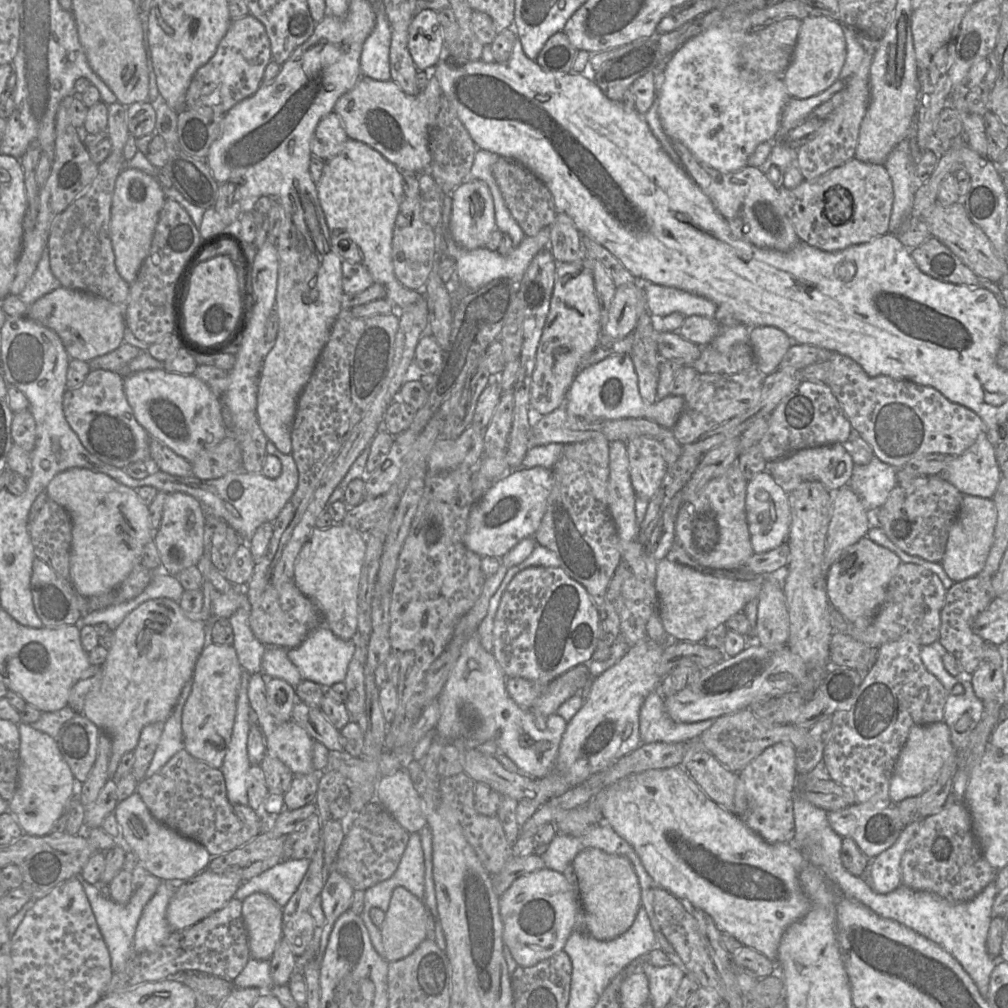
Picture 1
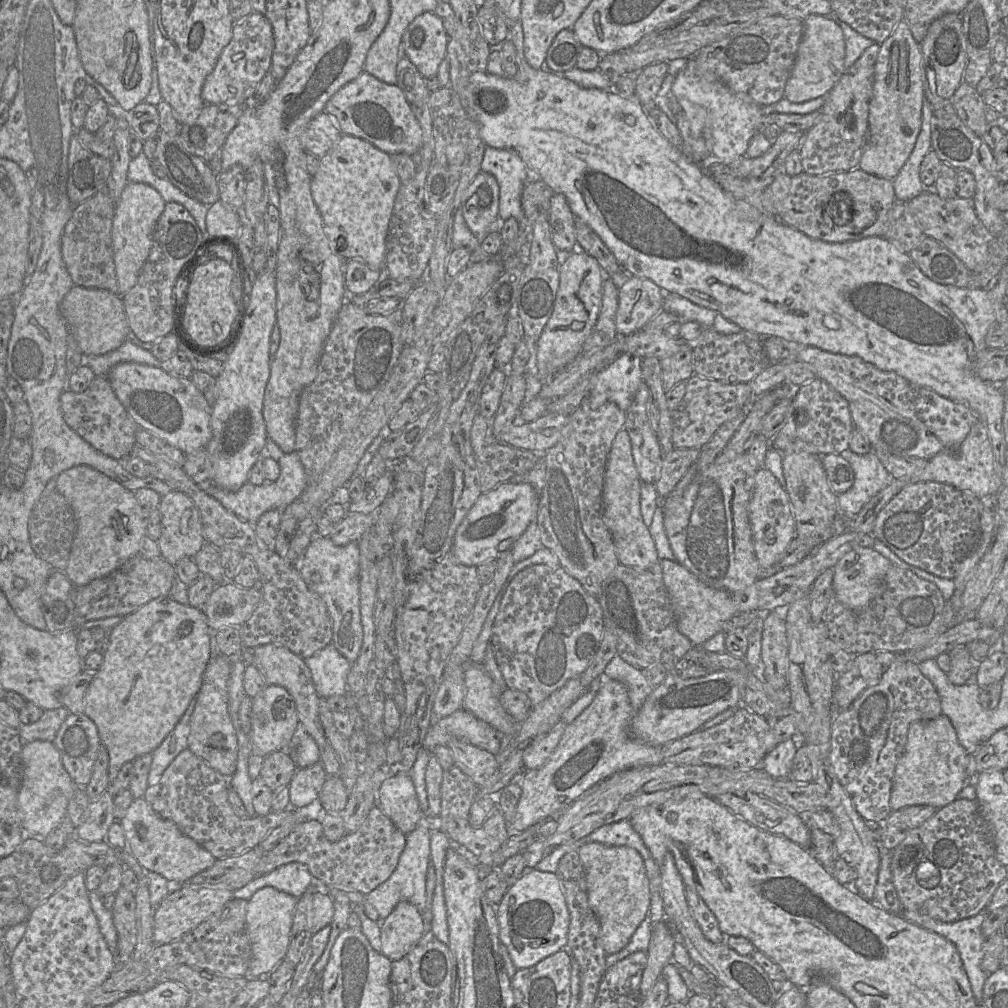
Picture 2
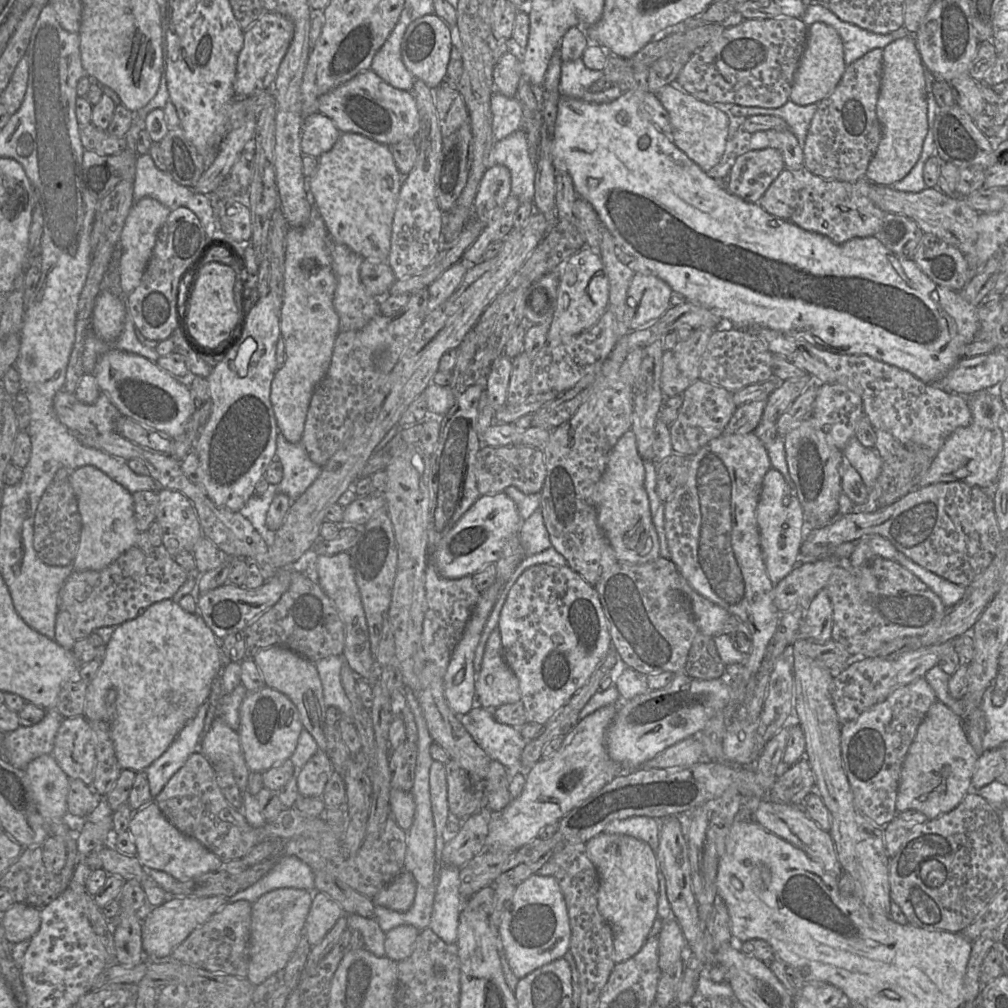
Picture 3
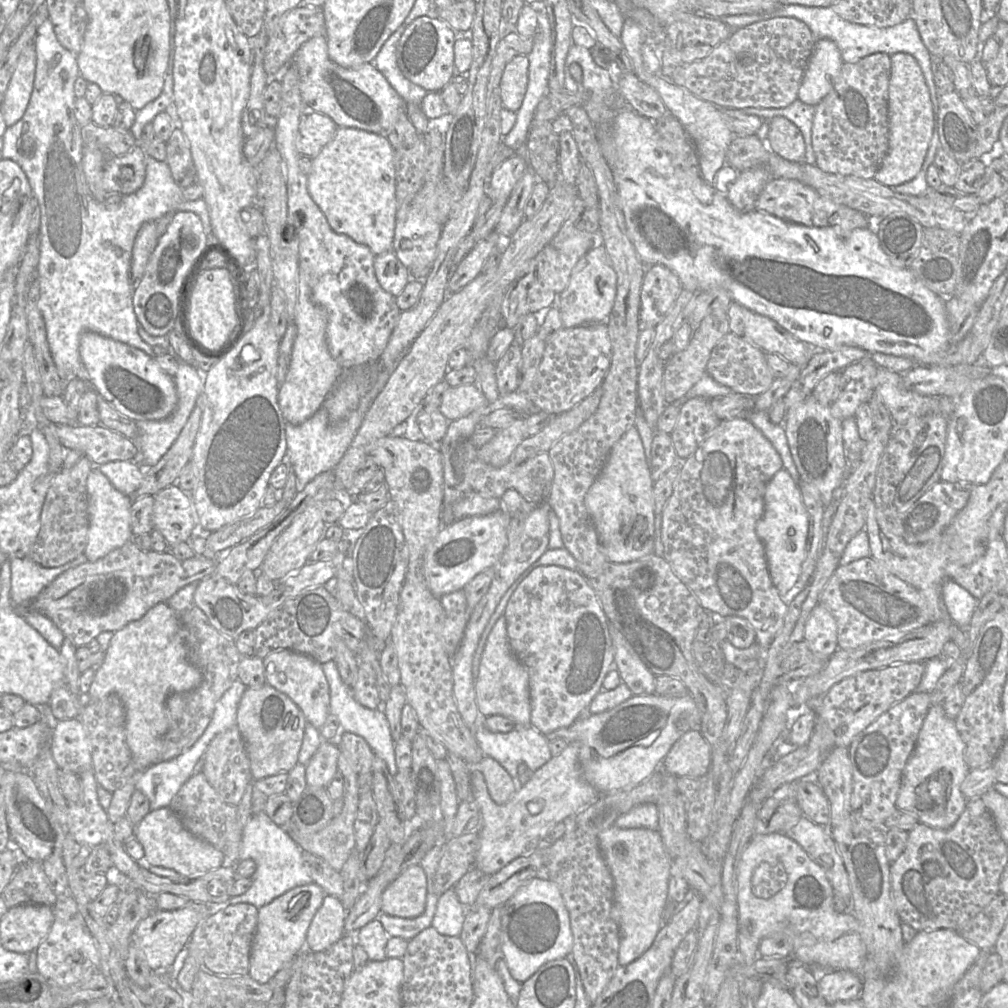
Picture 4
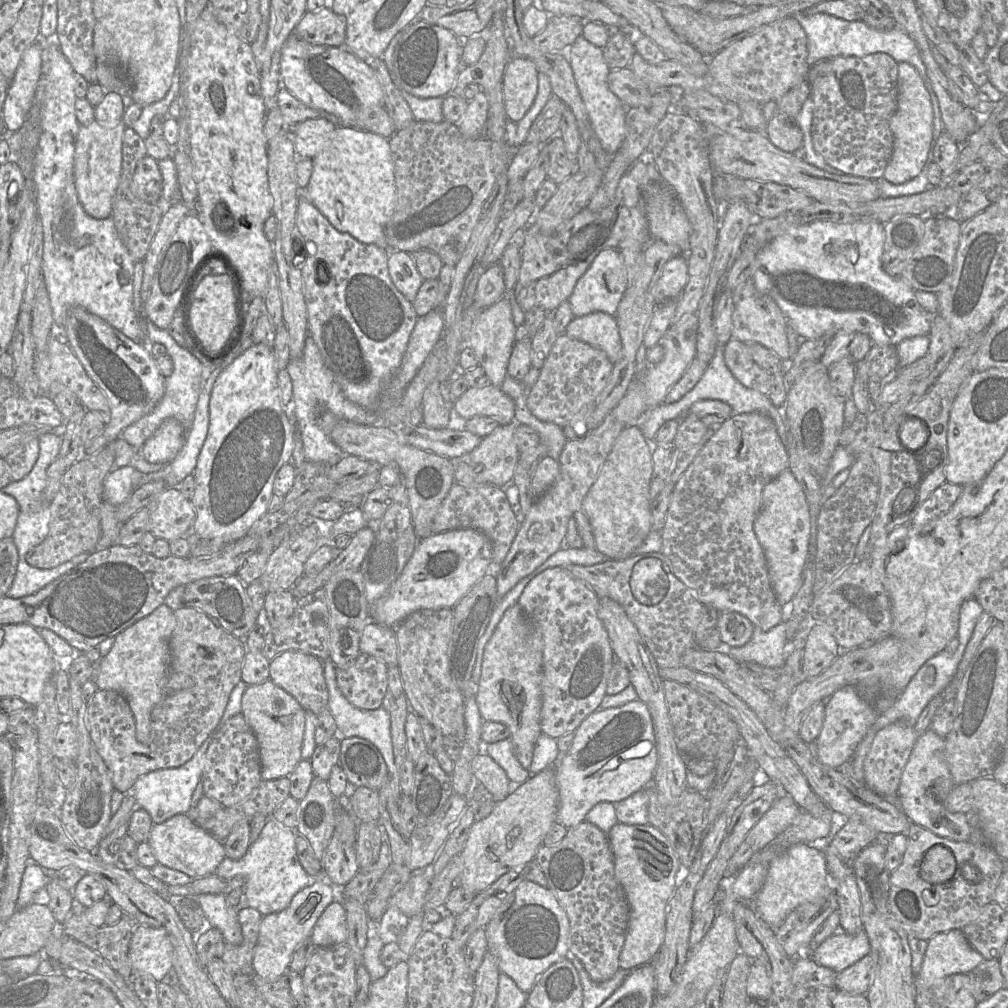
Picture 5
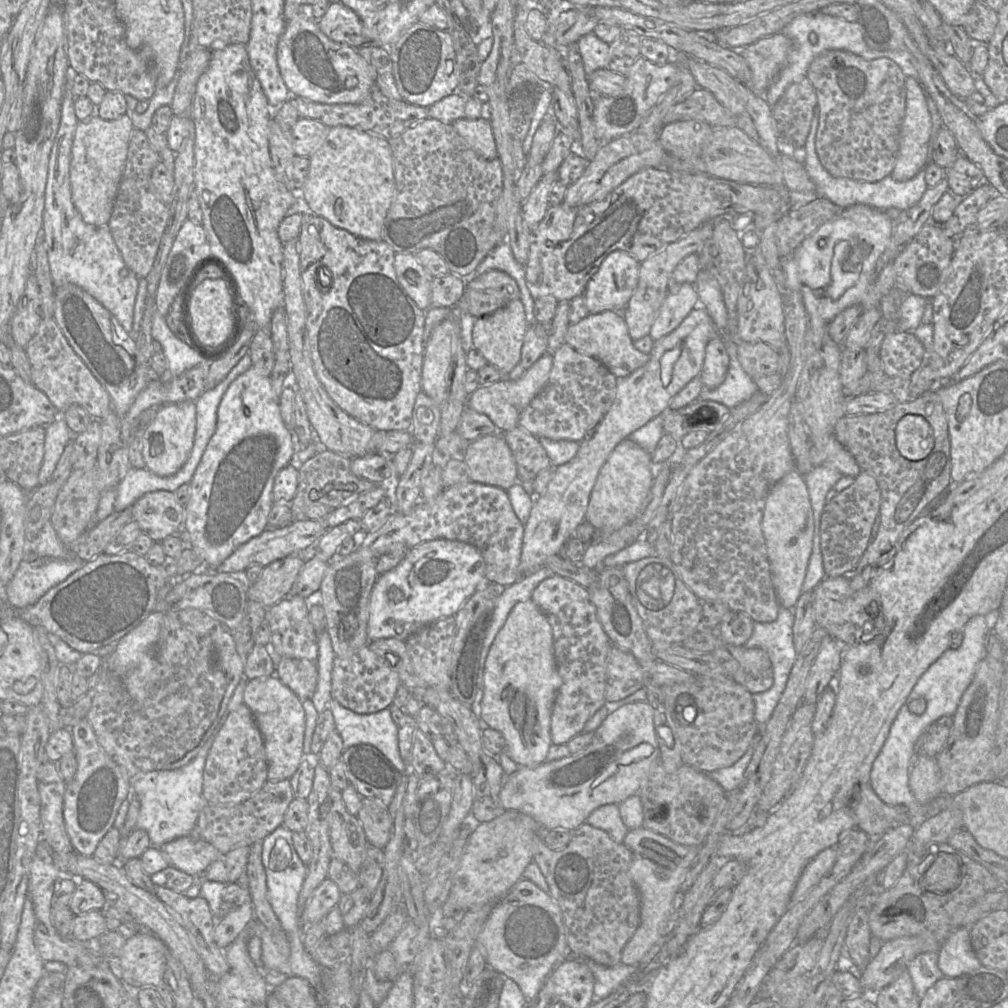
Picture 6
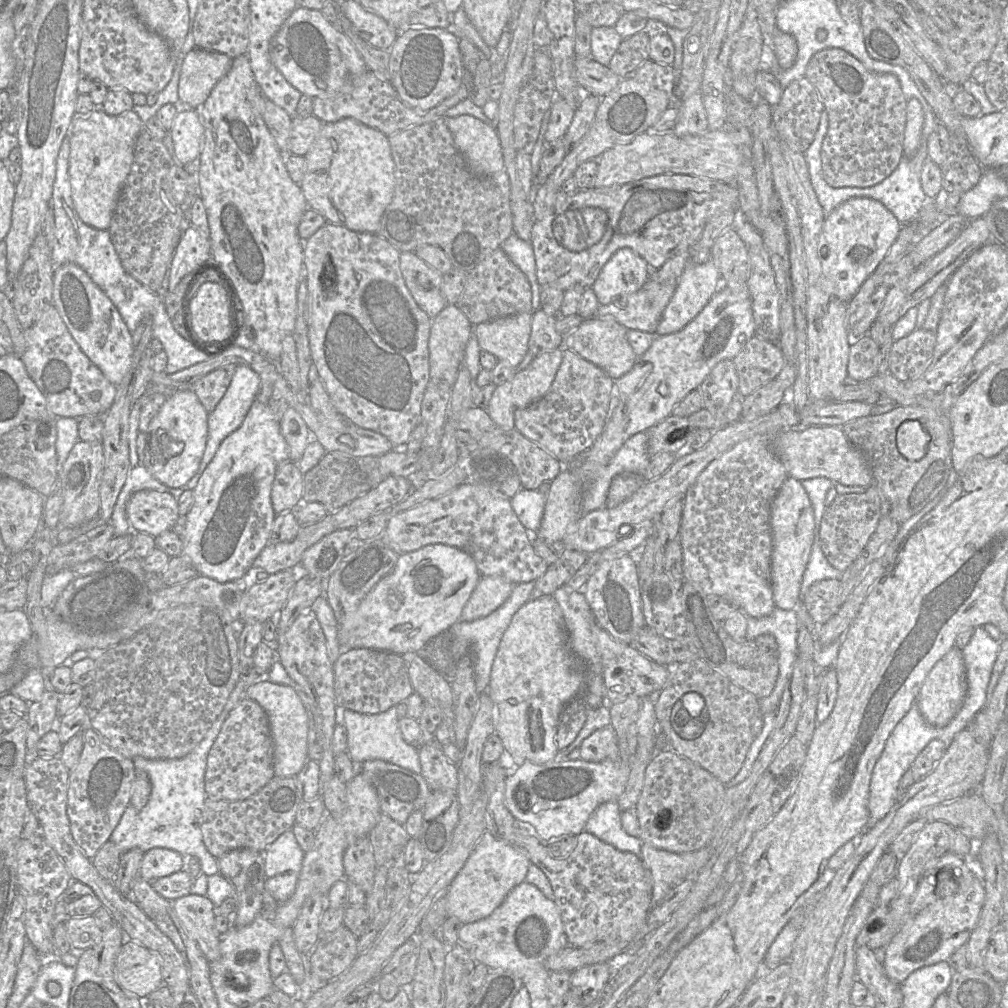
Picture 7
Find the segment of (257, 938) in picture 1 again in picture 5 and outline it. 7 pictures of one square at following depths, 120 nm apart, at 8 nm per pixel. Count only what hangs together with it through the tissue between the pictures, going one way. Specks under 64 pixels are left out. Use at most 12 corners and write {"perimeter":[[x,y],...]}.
{"perimeter":[[312,879],[286,909],[263,916],[254,975],[272,982],[325,908],[340,900]]}

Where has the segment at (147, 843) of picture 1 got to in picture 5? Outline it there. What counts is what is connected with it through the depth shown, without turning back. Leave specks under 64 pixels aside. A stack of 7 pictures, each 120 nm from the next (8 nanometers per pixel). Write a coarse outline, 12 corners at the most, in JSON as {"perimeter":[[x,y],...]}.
{"perimeter":[[189,814],[154,824],[159,864],[193,879],[215,873],[223,842]]}

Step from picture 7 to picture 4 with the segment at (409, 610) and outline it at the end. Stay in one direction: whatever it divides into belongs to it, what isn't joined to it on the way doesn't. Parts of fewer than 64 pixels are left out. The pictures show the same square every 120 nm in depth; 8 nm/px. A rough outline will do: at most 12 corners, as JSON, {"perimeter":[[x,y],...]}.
{"perimeter":[[507,511],[456,520],[426,550],[437,596],[463,589],[508,544]]}

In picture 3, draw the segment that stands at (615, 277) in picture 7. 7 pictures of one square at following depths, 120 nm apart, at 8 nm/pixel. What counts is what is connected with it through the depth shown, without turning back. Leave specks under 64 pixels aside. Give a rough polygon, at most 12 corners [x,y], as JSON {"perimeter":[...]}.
{"perimeter":[[598,250],[562,269],[547,343],[590,329],[608,307]]}

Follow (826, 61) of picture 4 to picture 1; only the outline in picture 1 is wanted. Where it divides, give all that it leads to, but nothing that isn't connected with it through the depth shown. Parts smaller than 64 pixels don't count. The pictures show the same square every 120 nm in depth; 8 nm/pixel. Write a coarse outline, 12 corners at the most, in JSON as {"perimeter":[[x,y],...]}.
{"perimeter":[[802,20],[784,83],[791,98],[825,91],[846,59],[842,24]]}

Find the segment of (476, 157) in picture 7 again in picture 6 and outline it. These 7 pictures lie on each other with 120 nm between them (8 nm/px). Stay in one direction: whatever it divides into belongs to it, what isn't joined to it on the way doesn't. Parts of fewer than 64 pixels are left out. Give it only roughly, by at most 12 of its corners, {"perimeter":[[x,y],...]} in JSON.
{"perimeter":[[463,117],[452,126],[478,155],[498,157],[490,120]]}

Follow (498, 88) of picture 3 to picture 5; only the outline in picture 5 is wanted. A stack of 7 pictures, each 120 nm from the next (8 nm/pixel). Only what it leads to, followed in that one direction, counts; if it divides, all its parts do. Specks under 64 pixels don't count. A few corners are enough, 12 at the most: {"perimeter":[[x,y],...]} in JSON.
{"perimeter":[[513,56],[503,79],[507,118],[519,122],[532,106],[538,70]]}

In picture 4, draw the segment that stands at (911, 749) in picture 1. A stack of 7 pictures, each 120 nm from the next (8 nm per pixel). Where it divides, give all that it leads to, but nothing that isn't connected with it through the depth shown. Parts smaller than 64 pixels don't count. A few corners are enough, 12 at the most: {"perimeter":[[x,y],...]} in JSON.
{"perimeter":[[931,705],[896,808],[949,829],[968,801],[965,744]]}

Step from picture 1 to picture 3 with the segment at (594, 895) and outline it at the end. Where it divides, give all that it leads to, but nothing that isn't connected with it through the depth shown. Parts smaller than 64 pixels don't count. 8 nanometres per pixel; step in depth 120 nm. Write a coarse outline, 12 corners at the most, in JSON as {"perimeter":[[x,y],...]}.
{"perimeter":[[628,835],[585,843],[615,964],[657,917],[657,855]]}

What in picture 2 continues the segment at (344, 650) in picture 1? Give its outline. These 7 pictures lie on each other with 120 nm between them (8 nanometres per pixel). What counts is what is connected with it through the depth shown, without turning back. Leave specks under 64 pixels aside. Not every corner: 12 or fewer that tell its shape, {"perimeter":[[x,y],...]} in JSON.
{"perimeter":[[330,643],[304,659],[319,697],[346,695],[351,663]]}

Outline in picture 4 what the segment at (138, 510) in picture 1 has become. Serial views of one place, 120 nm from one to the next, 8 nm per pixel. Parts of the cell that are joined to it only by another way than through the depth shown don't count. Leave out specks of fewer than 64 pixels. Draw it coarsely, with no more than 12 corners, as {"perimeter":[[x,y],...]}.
{"perimeter":[[98,468],[86,481],[94,562],[133,541],[132,501]]}

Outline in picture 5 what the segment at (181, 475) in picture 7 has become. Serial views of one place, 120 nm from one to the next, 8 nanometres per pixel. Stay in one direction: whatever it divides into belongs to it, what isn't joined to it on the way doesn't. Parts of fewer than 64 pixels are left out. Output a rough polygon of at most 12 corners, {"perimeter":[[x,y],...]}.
{"perimeter":[[165,420],[140,449],[168,464],[186,442],[185,427]]}

